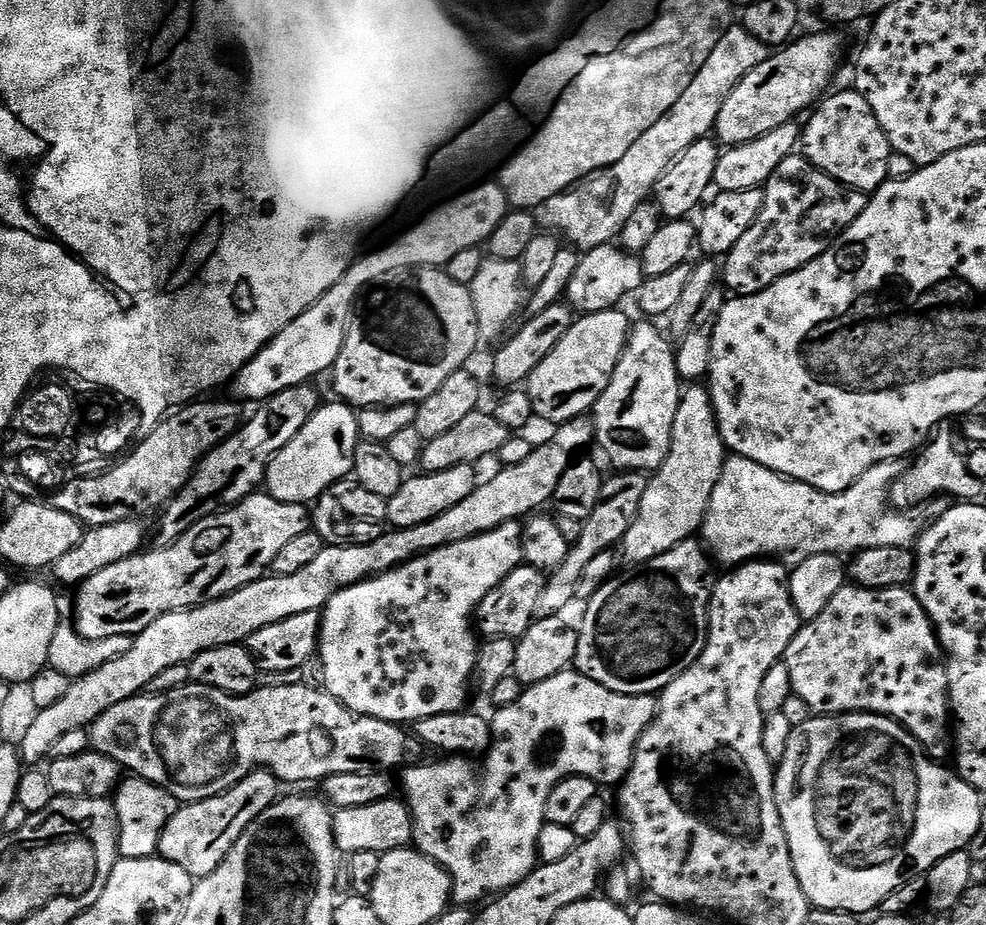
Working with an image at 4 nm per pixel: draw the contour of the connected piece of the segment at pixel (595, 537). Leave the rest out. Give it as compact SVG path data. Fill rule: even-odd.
M620 472L612 475L616 476L609 475L604 481L601 501L598 506L594 506L594 514L590 514L590 518L583 521L582 534L571 541L566 562L562 562L562 566L558 566L556 571L545 579L542 598L538 598L537 617L561 615L565 611L564 607L576 600L578 582L582 582L586 565L598 558L598 554L615 549L623 541L626 530L634 526L634 518L638 518L642 497L648 489L649 477L642 472Z

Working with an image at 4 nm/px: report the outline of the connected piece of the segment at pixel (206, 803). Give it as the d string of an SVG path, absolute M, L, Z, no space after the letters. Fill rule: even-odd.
M257 770L242 782L238 782L221 796L199 800L193 804L177 807L174 818L166 822L160 839L159 855L165 860L182 866L194 878L203 878L218 870L218 866L230 854L234 842L242 838L242 834L271 806L281 795L281 781L273 772ZM280 792L280 793L279 793Z

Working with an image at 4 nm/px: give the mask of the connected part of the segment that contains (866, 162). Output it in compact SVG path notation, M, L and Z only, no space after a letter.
M855 90L835 92L821 99L811 113L813 116L802 132L802 155L815 168L848 188L865 194L877 192L890 179L891 172L888 171L894 161L892 143L863 94Z

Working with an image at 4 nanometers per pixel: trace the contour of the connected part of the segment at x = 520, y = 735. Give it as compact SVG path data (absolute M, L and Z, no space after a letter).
M565 670L554 674L554 678L546 678L546 682L529 684L523 689L521 697L512 705L497 707L495 709L496 717L491 717L492 726L492 747L488 749L484 760L484 780L488 783L488 796L484 796L484 788L480 785L480 776L476 773L476 768L471 764L473 762L468 758L440 758L437 764L428 764L421 762L405 767L404 775L404 793L403 799L412 812L412 821L414 822L414 834L412 839L417 852L423 856L429 856L434 862L438 862L447 870L452 878L452 900L460 906L473 906L479 902L483 896L491 897L493 894L507 892L509 888L518 886L526 879L528 875L535 870L540 860L539 852L539 834L546 823L544 811L546 810L546 798L550 798L550 790L558 786L568 776L591 776L595 779L597 785L604 784L619 785L628 771L632 768L632 760L636 757L636 743L640 741L641 734L650 726L652 719L656 717L658 711L658 700L655 695L650 696L623 696L614 690L606 690L598 682L586 678L581 672L575 670Z

